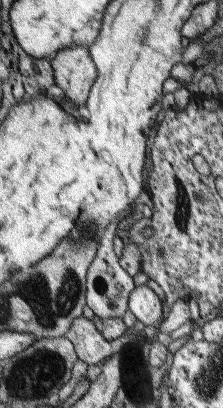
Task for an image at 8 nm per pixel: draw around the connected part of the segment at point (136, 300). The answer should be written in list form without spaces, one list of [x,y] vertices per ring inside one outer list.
[[[146,284],[137,285],[129,296],[129,311],[144,325],[160,325],[163,308],[161,299]]]

